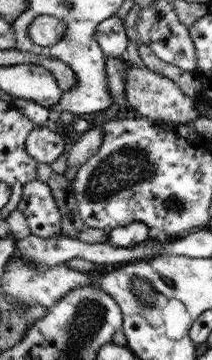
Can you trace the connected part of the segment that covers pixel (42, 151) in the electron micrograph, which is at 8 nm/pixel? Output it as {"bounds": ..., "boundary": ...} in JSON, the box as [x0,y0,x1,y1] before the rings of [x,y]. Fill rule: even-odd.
{"bounds":[26,126,65,164],"boundary":[[[36,126],[26,139],[26,150],[38,163],[51,164],[65,149],[64,132],[53,132],[47,127]]]}

